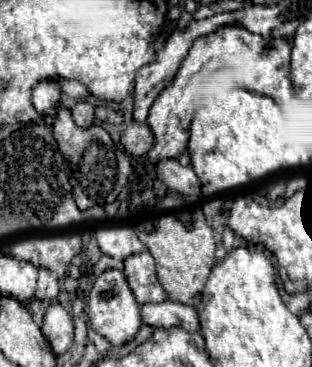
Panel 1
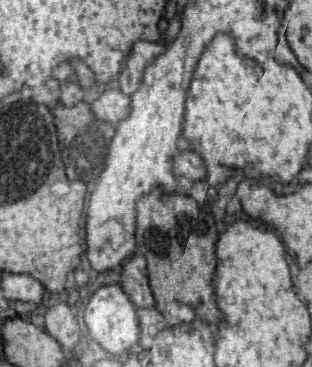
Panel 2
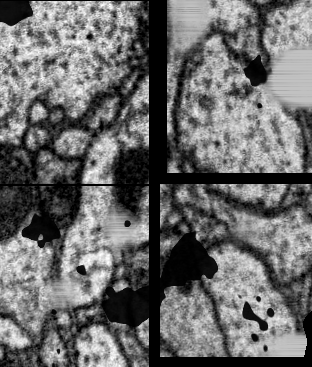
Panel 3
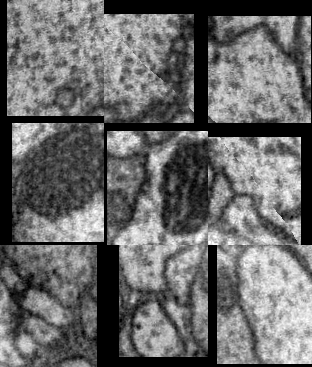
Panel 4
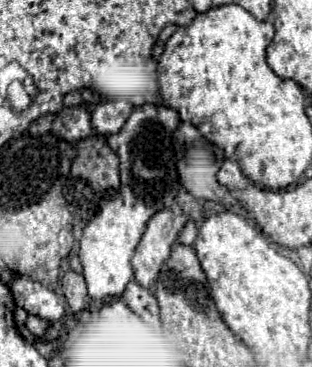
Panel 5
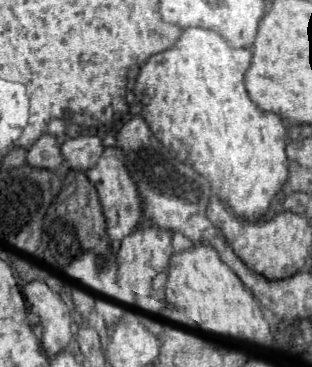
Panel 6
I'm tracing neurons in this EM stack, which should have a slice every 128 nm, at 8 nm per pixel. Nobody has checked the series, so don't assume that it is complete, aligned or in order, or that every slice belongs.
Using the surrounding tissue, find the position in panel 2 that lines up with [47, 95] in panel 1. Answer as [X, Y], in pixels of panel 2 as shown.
[38, 68]

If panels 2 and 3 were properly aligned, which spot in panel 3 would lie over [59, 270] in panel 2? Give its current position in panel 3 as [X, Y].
[42, 305]

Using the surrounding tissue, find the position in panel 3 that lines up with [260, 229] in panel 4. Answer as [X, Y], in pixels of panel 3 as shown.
[227, 207]

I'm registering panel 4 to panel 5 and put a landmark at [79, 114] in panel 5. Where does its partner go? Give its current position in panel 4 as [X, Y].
[117, 137]

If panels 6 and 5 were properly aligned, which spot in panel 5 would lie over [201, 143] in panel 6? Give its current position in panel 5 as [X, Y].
[219, 113]

